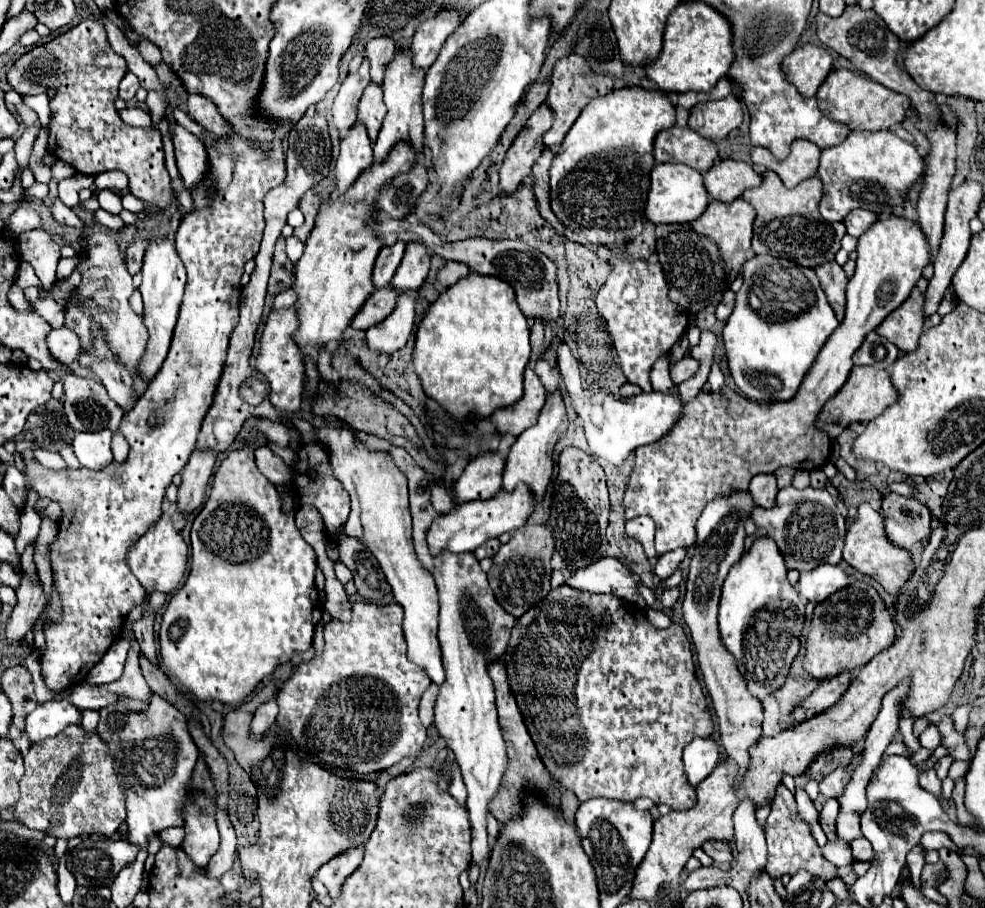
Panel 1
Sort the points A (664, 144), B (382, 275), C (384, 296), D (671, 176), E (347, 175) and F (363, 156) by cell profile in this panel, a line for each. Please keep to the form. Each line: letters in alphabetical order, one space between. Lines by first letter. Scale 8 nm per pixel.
A
B
C
D
E F

